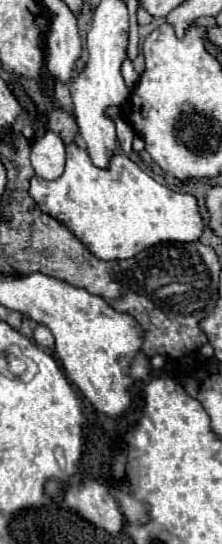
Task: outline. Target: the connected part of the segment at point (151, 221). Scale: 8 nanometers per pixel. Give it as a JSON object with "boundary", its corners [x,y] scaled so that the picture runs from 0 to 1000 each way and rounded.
{"boundary":[[[342,263],[297,267],[297,314],[279,325],[243,333],[144,325],[126,358],[189,392],[234,395],[297,414],[414,469],[468,480],[586,476],[658,454],[739,443],[892,443],[919,421],[865,358],[793,355],[703,336],[559,285],[514,285],[495,314],[459,314],[414,303],[387,274]]]}

